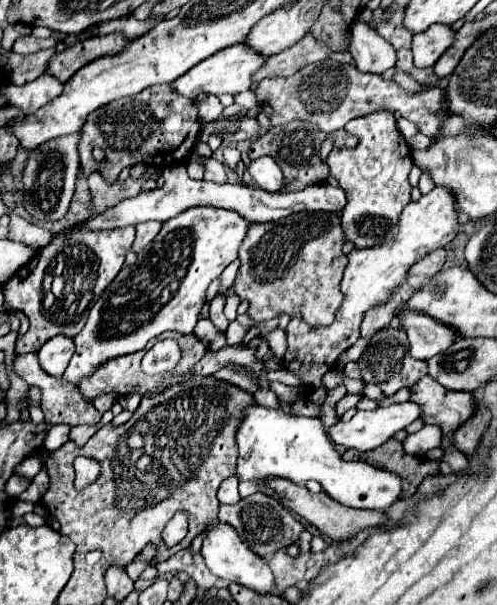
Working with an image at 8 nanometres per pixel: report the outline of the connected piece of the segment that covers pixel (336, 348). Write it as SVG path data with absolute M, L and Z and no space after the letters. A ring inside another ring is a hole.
M434 187L428 195L422 195L420 201L408 203L400 215L400 231L396 239L388 245L372 249L352 249L348 255L348 267L342 279L344 305L336 313L336 321L328 327L308 327L300 317L290 319L286 327L288 351L284 355L284 367L296 375L302 375L308 387L322 387L322 375L330 371L342 351L352 347L360 337L360 325L366 311L384 305L396 287L406 283L410 267L432 253L438 247L450 243L460 231L458 221L458 203L448 187Z

